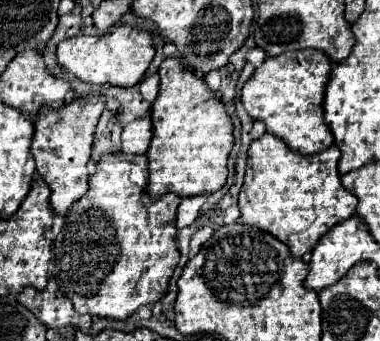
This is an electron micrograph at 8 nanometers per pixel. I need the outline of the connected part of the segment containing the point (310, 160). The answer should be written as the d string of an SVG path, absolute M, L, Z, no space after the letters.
M266 132L262 138L254 140L248 150L248 168L246 168L242 194L238 200L238 206L242 212L240 222L246 226L258 226L274 234L278 240L288 244L294 256L302 258L306 252L310 252L318 244L318 240L332 226L350 218L356 212L358 198L354 198L354 194L342 186L340 172L338 172L338 160L340 160L340 150L334 144L318 154L304 156L304 154L294 152L282 138Z

